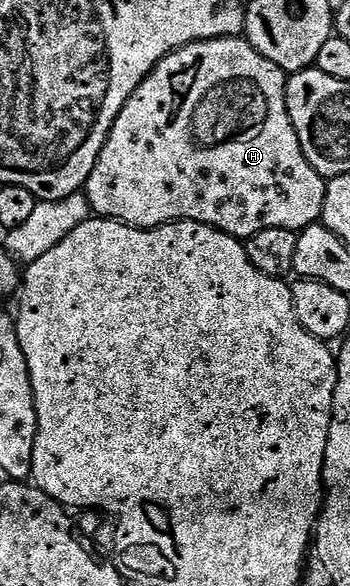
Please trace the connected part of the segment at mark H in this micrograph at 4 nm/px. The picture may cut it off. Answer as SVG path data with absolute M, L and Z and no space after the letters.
M246 38L206 39L200 43L190 43L171 55L166 55L159 64L145 77L142 85L135 90L133 97L121 109L117 121L111 127L109 137L99 154L97 165L87 179L85 194L91 202L91 210L104 219L118 219L130 227L148 229L165 223L190 221L204 223L219 231L232 235L235 239L252 239L261 229L289 229L296 233L305 227L318 224L323 218L323 206L327 196L328 180L313 169L301 149L301 141L293 129L293 121L287 112L288 76L273 61L269 61L257 49L253 49Z

